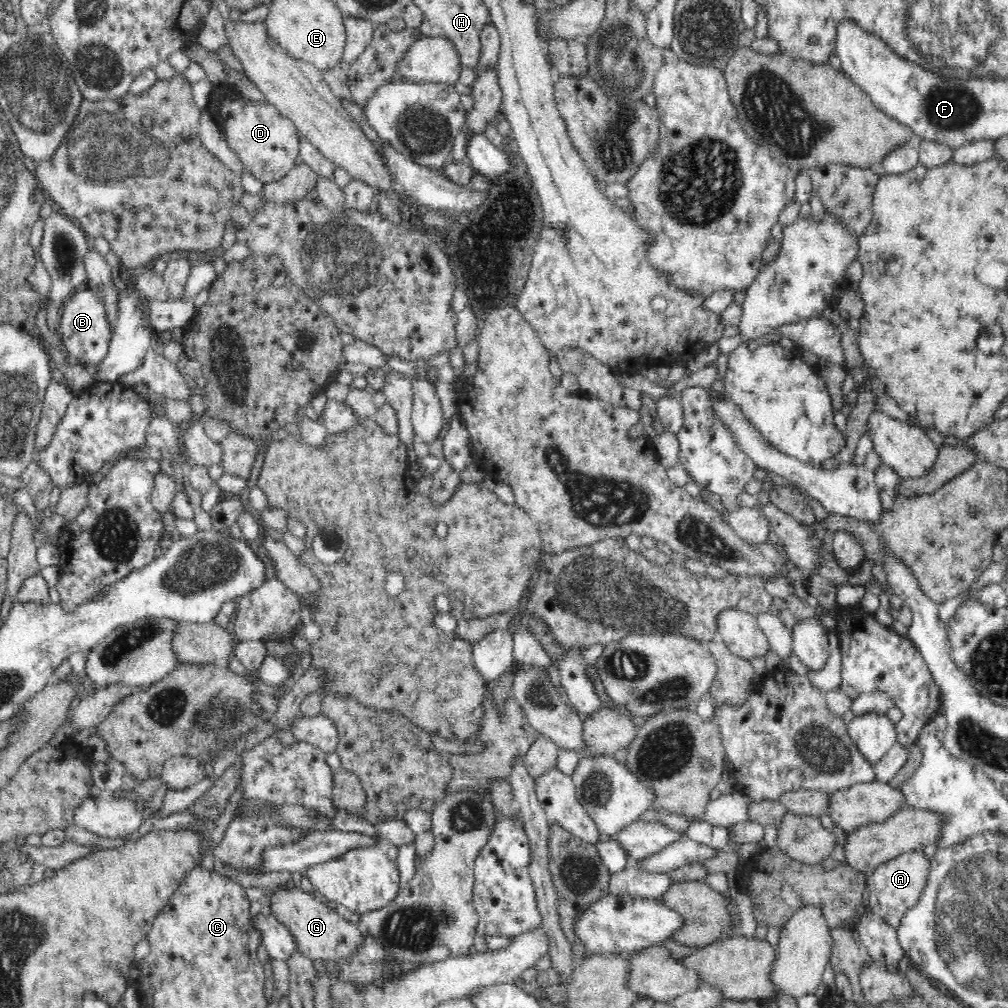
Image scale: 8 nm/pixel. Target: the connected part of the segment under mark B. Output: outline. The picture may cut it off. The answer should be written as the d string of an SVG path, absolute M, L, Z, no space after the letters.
M88 285L77 289L63 309L59 320L59 333L64 350L85 368L96 368L106 358L110 348L112 329L106 318L106 307L97 291Z

